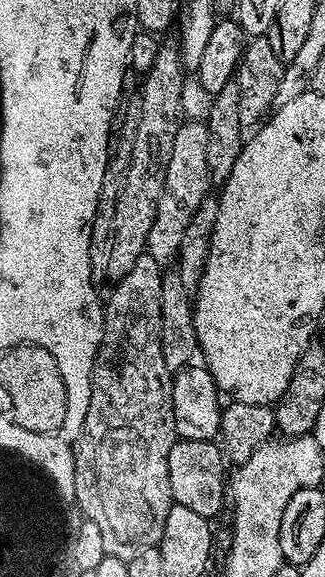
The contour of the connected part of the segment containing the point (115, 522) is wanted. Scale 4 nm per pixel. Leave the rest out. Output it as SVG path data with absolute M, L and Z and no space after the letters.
M144 253L136 260L136 264L132 264L132 269L128 271L128 276L117 279L113 283L114 291L110 294L110 299L107 297L104 302L104 313L100 318L100 325L102 328L102 342L98 345L98 355L94 357L94 367L92 368L92 376L90 377L90 398L86 400L88 404L88 416L84 416L84 424L80 427L76 434L76 449L73 451L72 464L74 464L74 485L72 485L72 491L75 494L77 509L82 509L80 512L82 518L92 520L92 524L97 524L100 528L100 533L104 535L104 548L107 555L115 558L121 558L123 560L129 560L136 552L140 552L144 548L149 546L157 546L158 541L164 536L164 520L168 520L168 512L172 505L172 499L170 496L170 485L168 484L168 452L172 452L172 444L178 438L176 432L176 424L174 423L174 417L172 416L172 384L174 379L172 377L172 371L168 368L168 365L164 362L164 352L160 352L160 288L162 287L162 276L164 273L163 263L152 260L150 254Z

